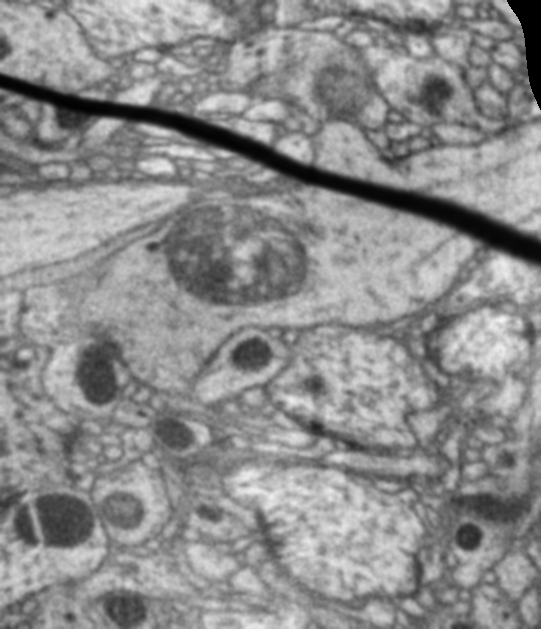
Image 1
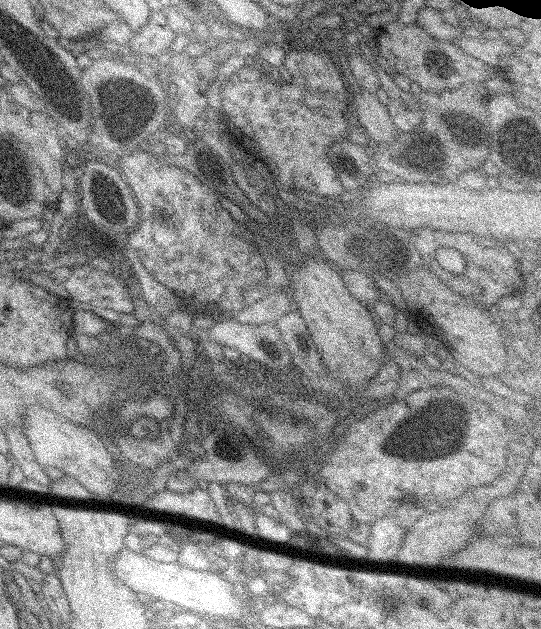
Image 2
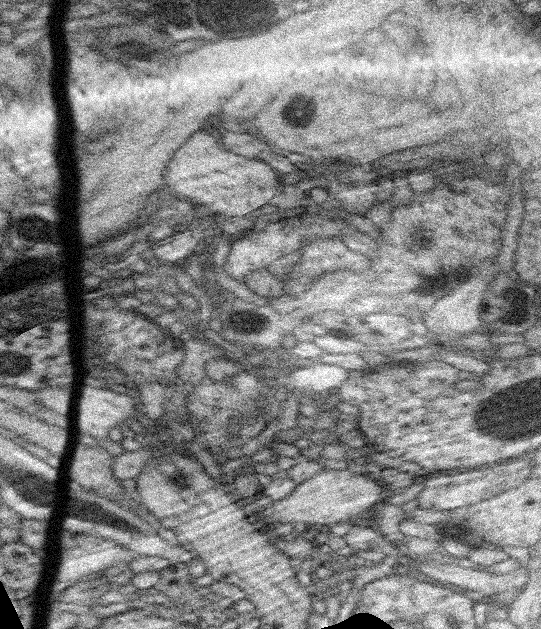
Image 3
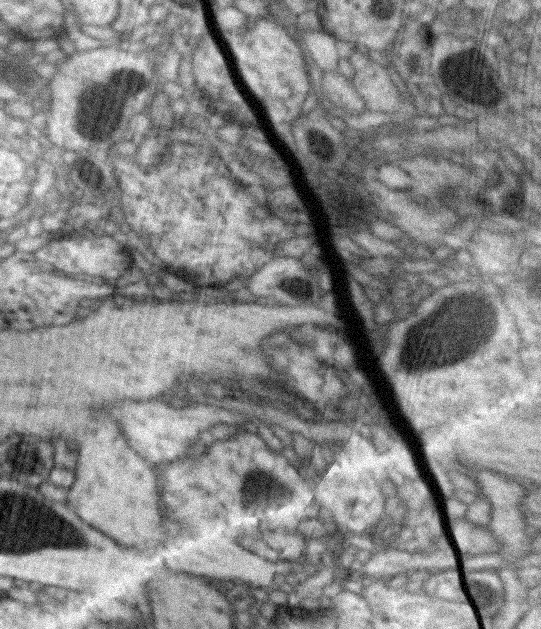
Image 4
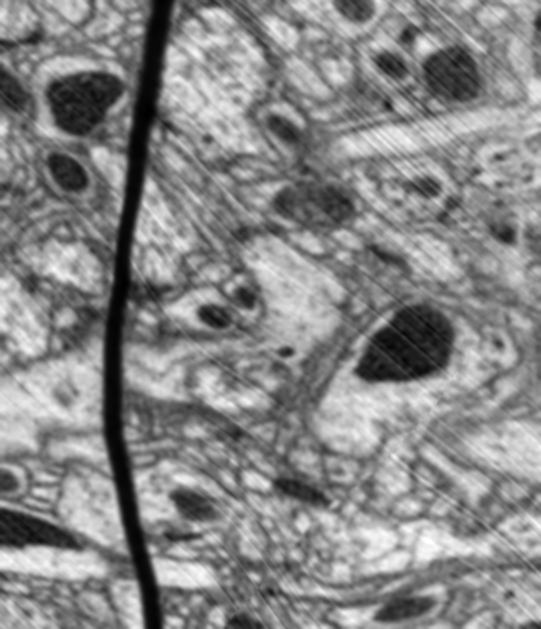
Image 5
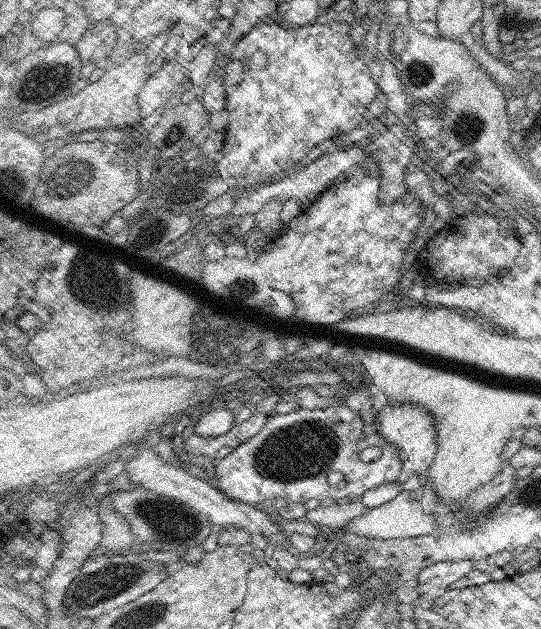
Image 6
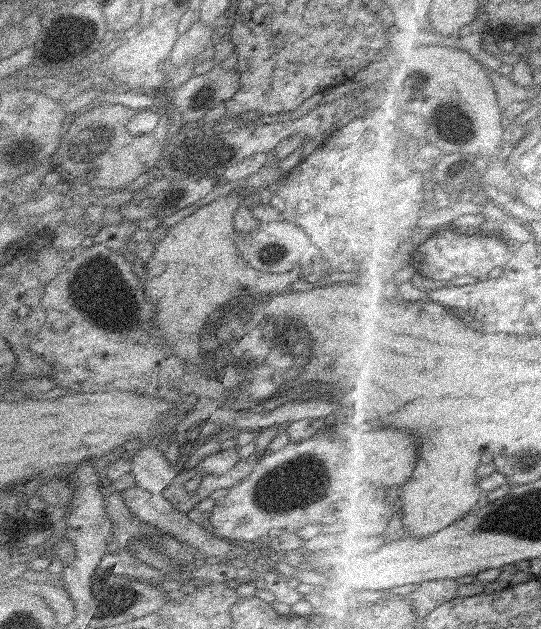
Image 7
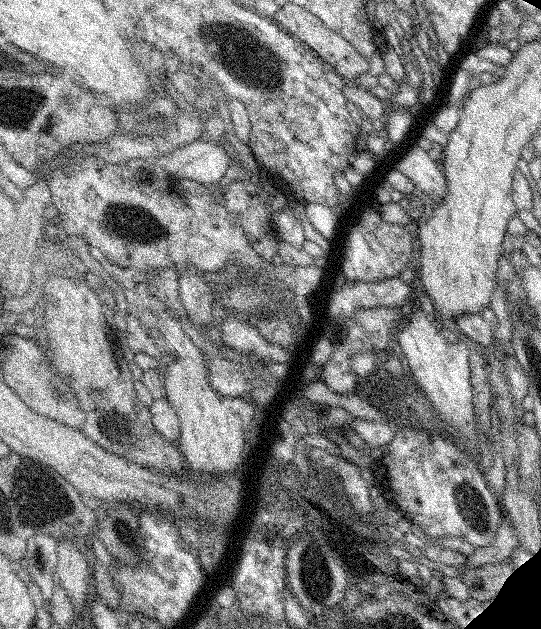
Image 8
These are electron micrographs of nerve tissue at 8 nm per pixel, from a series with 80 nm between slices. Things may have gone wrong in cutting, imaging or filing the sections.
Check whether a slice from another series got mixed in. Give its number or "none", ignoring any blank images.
none

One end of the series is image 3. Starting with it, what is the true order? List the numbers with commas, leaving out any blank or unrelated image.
3, 8, 2, 5, 4, 7, 6, 1

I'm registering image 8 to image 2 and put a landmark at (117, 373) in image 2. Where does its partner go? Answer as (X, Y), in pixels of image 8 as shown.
(352, 397)

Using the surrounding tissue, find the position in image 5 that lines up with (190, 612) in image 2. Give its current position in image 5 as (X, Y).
(191, 596)

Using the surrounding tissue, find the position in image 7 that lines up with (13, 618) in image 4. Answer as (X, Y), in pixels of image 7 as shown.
(532, 600)

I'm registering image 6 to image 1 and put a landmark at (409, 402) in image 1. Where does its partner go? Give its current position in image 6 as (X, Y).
(382, 222)

